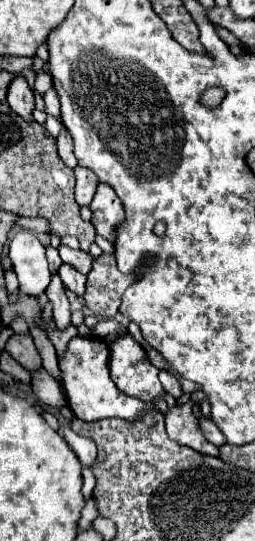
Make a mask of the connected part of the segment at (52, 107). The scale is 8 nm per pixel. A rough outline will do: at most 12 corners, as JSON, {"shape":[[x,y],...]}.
{"shape":[[54,87],[46,91],[48,115],[60,115],[60,97]]}

